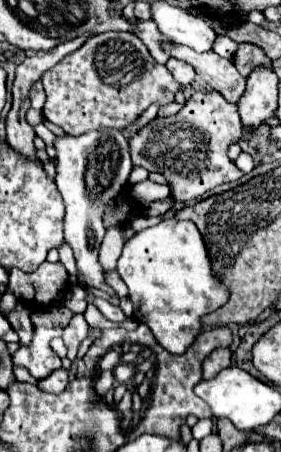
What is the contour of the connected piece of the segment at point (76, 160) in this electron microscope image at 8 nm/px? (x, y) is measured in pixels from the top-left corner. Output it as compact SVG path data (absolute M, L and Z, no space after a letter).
M106 128L92 130L82 136L62 136L54 140L56 148L56 176L54 182L64 198L66 218L64 218L64 238L74 250L76 266L78 266L78 282L82 286L98 288L110 296L114 296L112 288L106 288L104 268L98 262L98 250L104 238L102 212L108 200L116 198L124 186L128 184L128 176L132 170L128 140L122 130Z

